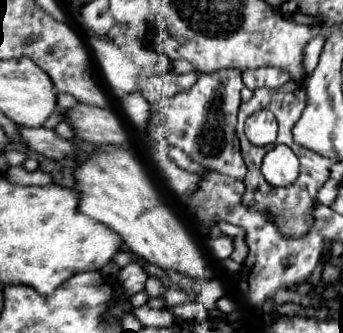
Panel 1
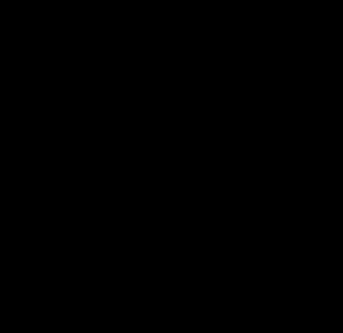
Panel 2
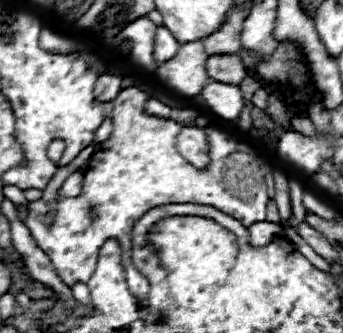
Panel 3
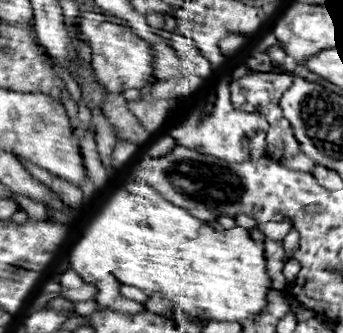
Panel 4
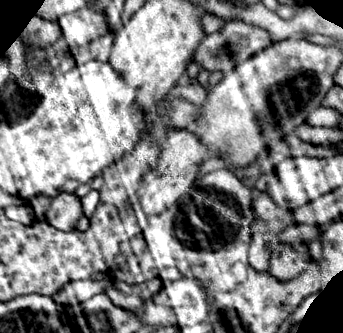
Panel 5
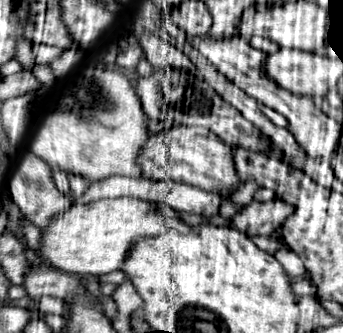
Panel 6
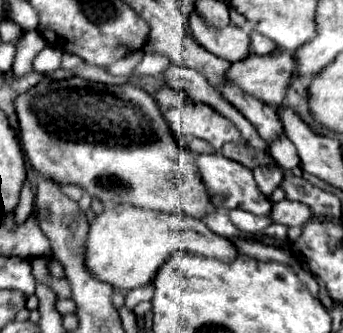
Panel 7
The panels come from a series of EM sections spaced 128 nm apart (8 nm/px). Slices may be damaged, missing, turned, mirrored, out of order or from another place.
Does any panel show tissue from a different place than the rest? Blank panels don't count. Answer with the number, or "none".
3

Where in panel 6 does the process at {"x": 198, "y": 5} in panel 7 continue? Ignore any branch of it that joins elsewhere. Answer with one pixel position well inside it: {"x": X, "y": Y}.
{"x": 194, "y": 18}

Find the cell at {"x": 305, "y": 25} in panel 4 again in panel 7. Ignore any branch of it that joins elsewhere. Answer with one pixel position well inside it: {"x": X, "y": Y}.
{"x": 278, "y": 12}

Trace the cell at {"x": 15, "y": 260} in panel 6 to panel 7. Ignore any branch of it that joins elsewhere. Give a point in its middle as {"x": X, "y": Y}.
{"x": 1, "y": 273}

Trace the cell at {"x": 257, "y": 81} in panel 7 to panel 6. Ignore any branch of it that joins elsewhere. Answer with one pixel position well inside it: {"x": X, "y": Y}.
{"x": 296, "y": 72}

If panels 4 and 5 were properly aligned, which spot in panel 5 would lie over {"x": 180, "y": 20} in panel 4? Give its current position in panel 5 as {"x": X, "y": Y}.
{"x": 307, "y": 259}

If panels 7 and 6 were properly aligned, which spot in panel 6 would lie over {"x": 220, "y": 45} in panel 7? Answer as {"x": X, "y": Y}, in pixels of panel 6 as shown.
{"x": 204, "y": 43}

